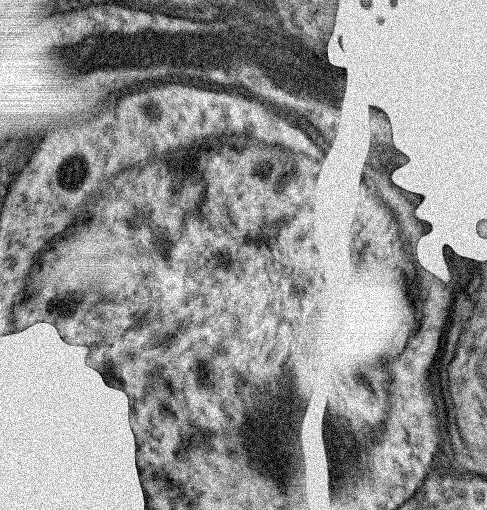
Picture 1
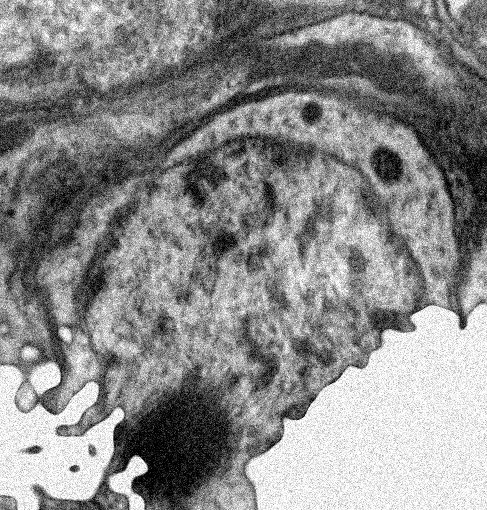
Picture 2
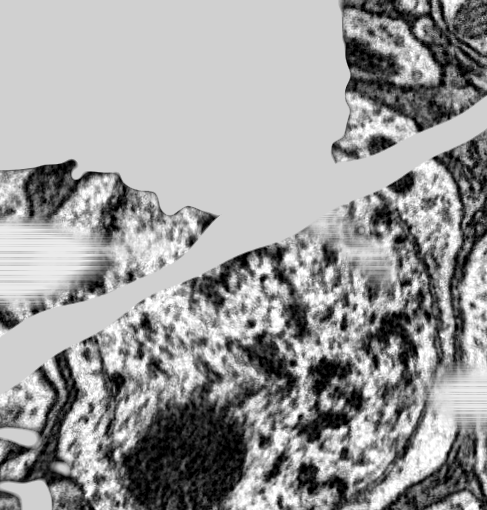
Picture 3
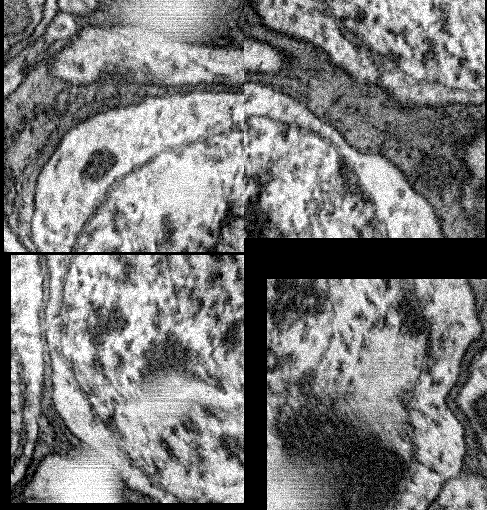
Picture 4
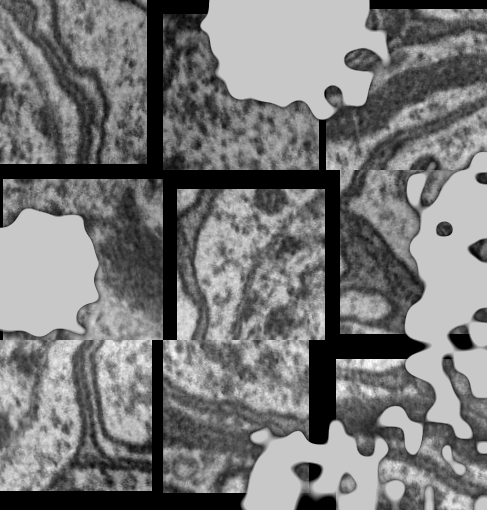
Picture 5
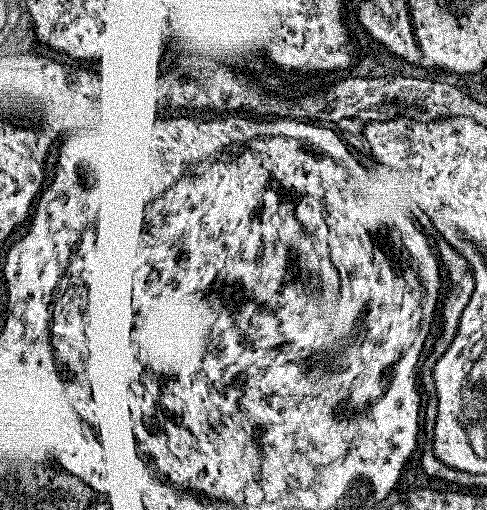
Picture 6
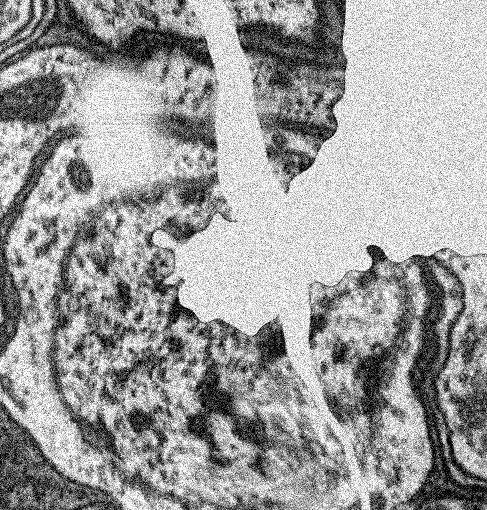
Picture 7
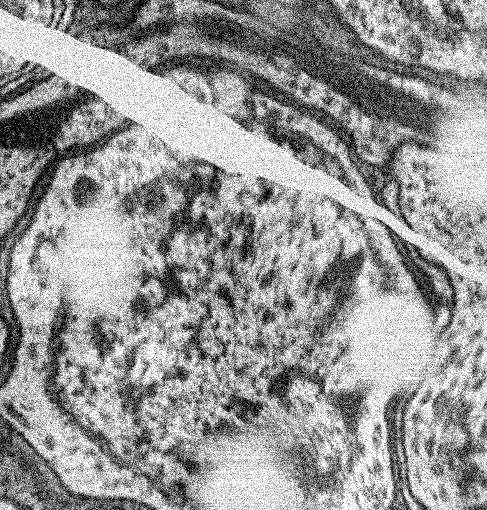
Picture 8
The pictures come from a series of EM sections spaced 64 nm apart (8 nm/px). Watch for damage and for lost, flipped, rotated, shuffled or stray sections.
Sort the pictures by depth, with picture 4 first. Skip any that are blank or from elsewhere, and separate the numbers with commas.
4, 3, 2, 1, 5, 8, 7, 6

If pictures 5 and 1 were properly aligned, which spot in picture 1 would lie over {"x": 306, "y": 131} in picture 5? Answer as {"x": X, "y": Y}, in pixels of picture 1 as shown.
{"x": 308, "y": 267}

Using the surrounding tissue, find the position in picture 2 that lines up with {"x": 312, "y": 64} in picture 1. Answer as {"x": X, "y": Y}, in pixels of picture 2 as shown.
{"x": 172, "y": 75}

